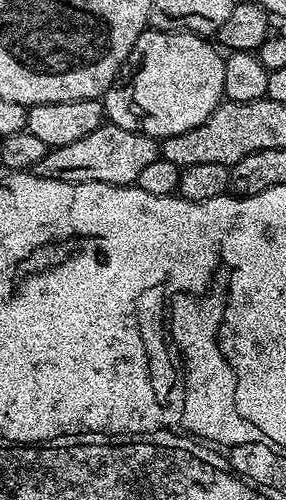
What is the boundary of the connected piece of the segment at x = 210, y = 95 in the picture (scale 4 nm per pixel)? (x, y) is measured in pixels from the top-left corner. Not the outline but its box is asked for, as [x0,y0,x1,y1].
[105,29,225,141]

